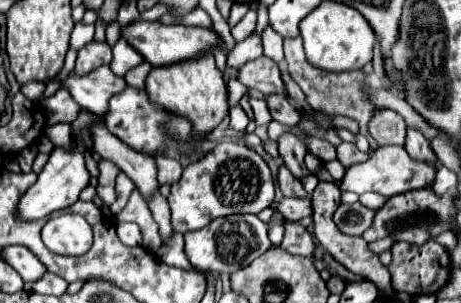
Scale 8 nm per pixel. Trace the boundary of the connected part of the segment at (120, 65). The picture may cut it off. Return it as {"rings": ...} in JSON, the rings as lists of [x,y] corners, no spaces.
{"rings":[[[117,40],[117,44],[113,46],[111,70],[117,76],[125,76],[127,70],[131,70],[133,66],[137,66],[139,62],[143,62],[143,56],[137,50],[133,50],[125,40]]]}

